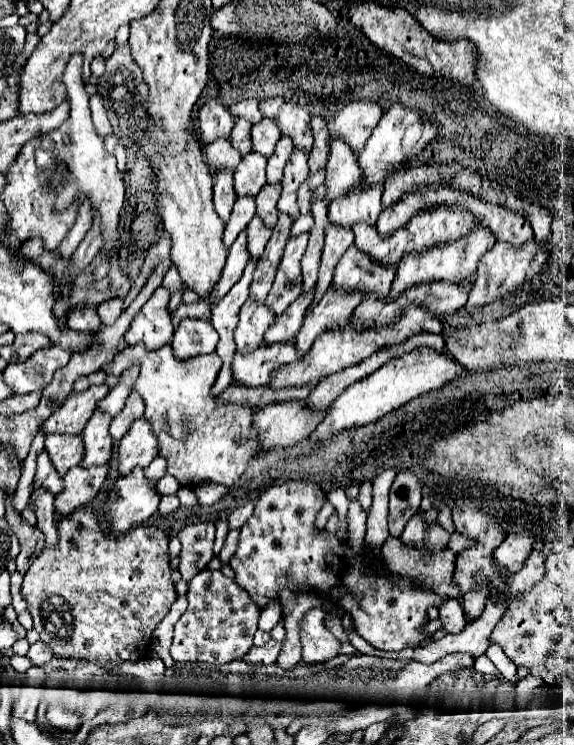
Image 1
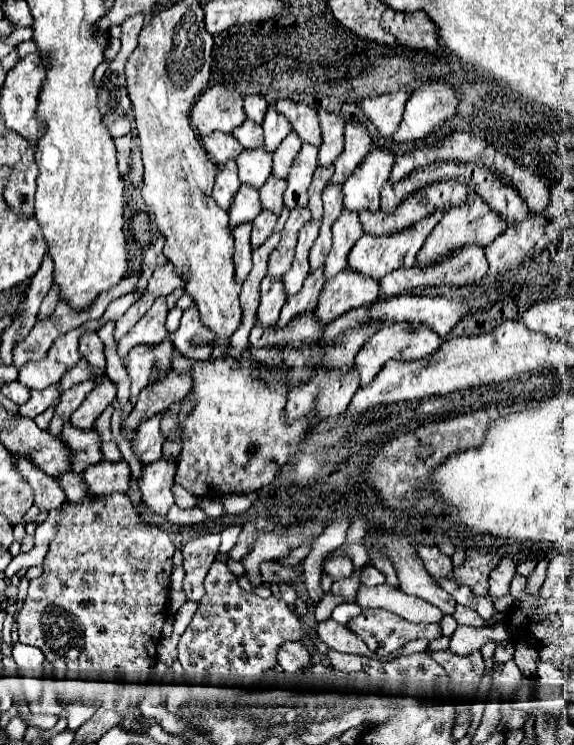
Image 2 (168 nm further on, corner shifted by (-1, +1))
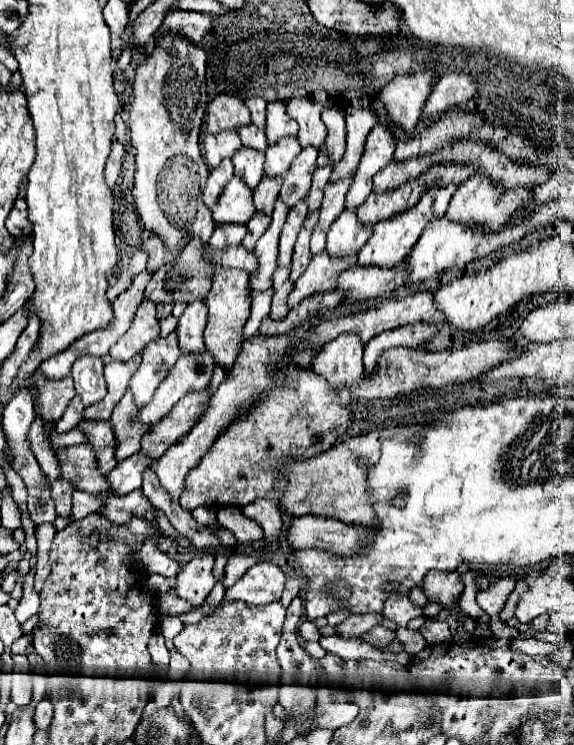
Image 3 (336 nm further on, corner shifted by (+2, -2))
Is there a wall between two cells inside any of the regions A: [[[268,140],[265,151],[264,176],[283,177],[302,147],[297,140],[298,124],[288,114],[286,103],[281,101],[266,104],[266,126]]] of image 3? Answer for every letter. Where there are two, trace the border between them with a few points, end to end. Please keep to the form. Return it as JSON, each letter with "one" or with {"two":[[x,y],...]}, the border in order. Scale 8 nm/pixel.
{"A":{"two":[[295,136],[281,137],[268,145]]}}

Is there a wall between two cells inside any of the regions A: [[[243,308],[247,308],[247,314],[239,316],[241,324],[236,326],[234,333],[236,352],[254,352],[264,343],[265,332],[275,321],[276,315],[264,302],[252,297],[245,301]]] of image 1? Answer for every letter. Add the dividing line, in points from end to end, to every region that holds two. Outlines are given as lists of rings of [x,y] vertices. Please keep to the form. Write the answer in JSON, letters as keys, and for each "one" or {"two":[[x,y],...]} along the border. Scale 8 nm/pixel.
{"A":"one"}

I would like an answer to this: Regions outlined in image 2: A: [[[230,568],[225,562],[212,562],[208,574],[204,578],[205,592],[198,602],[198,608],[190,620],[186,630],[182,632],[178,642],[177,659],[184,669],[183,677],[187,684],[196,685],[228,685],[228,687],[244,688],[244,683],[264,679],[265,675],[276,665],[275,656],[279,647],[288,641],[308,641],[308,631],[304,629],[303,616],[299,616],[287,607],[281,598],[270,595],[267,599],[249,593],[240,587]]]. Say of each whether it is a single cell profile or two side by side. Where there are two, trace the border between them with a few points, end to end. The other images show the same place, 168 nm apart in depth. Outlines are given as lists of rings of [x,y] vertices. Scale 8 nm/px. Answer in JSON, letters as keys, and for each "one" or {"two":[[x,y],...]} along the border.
{"A":"one"}

